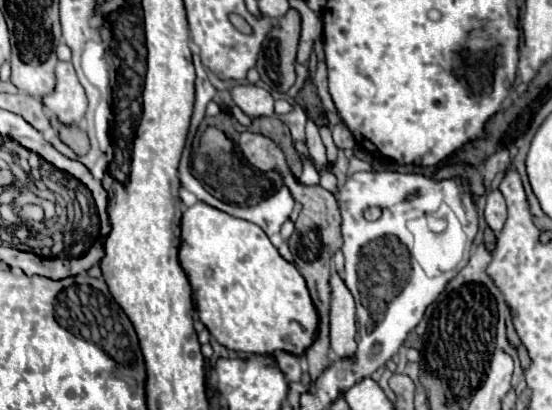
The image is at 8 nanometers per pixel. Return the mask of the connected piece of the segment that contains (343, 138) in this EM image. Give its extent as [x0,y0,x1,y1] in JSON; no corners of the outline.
[331,123,355,147]

